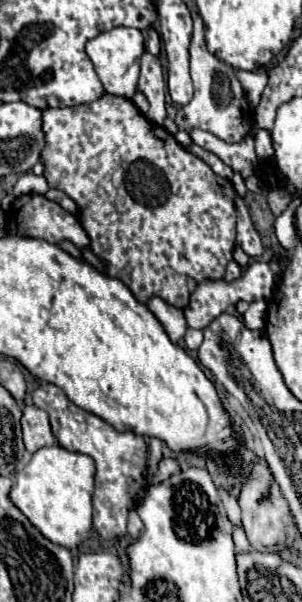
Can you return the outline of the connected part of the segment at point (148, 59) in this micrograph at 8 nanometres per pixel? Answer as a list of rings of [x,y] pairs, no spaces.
[[[145,52],[141,58],[141,76],[139,76],[139,86],[137,86],[149,100],[151,108],[147,112],[147,118],[163,126],[165,120],[165,82],[163,82],[163,68],[157,56]]]

